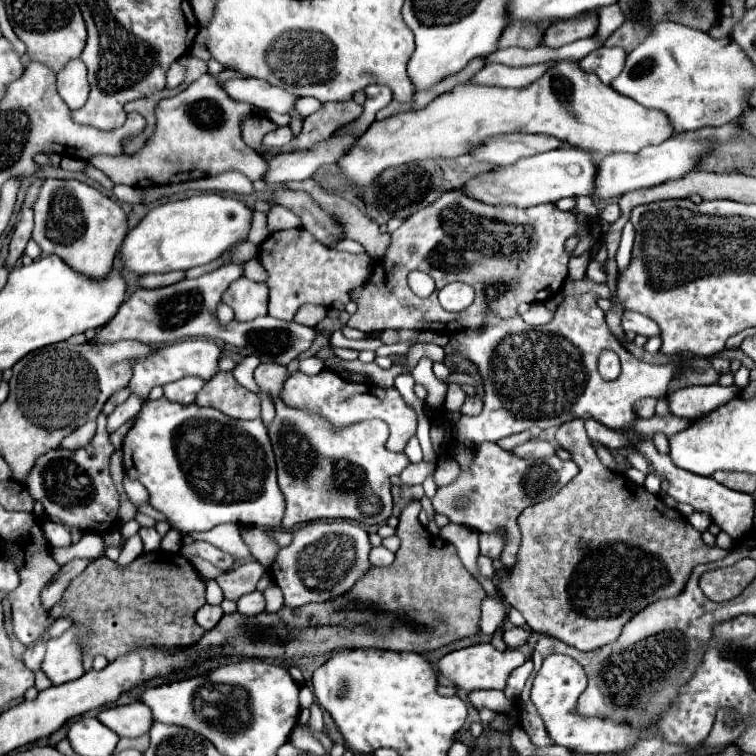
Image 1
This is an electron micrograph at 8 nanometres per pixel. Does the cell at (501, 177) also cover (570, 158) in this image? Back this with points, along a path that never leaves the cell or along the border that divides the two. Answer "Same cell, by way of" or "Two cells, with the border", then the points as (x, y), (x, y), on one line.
Same cell, by way of (546, 162)

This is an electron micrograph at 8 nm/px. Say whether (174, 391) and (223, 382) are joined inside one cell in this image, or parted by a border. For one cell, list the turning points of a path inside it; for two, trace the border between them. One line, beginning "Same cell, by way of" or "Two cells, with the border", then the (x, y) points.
Two cells, with the border (195, 402), (195, 399), (197, 398), (199, 391), (203, 389), (203, 387), (207, 384), (207, 380)

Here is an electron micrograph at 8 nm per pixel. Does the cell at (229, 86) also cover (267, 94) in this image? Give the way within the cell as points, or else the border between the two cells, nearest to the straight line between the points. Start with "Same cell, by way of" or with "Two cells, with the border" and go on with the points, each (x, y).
Same cell, by way of (248, 89)

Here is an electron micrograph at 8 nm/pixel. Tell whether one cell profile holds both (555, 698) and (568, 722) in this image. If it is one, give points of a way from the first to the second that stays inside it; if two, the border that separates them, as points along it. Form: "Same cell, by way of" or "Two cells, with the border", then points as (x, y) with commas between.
Same cell, by way of (565, 722)

